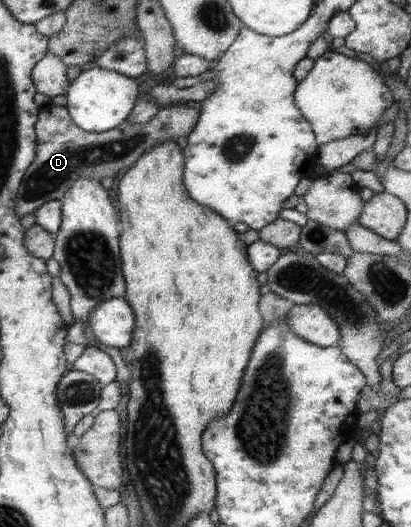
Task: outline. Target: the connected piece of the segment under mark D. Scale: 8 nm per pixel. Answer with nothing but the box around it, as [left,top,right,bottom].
[16,102,199,218]

